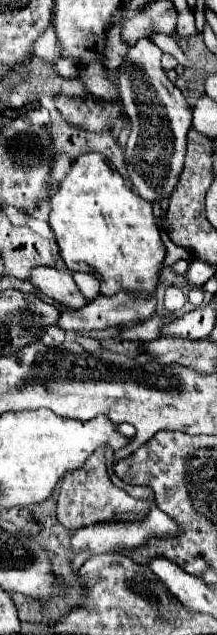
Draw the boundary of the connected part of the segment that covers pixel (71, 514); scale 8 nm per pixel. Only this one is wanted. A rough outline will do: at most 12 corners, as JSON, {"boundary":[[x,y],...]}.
{"boundary":[[101,452],[61,478],[57,520],[67,530],[147,514],[109,480]]}

